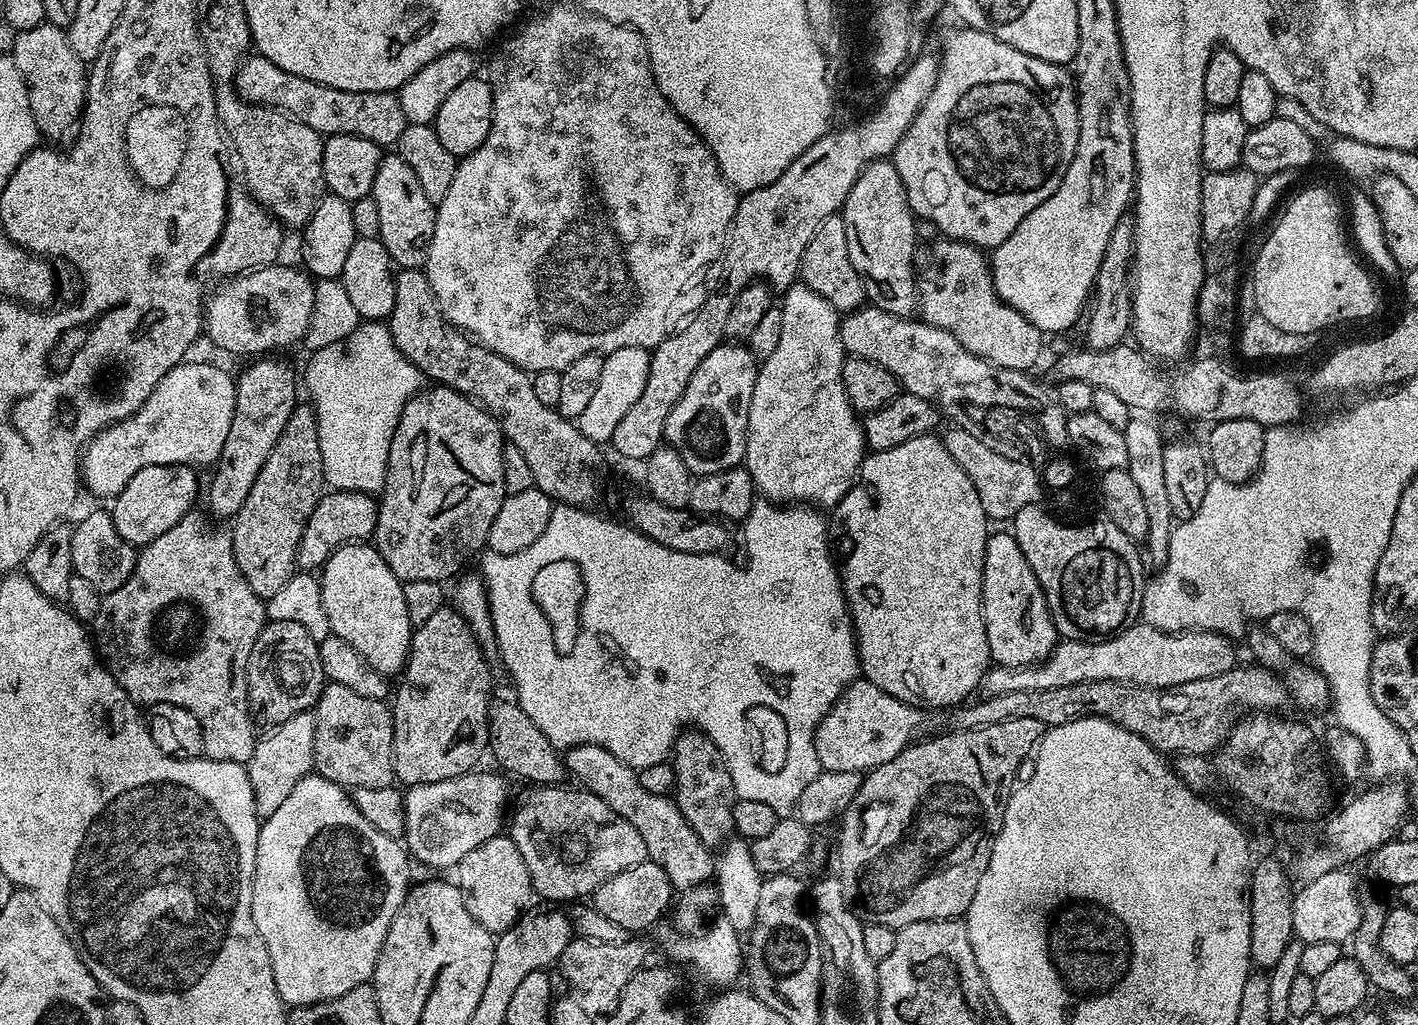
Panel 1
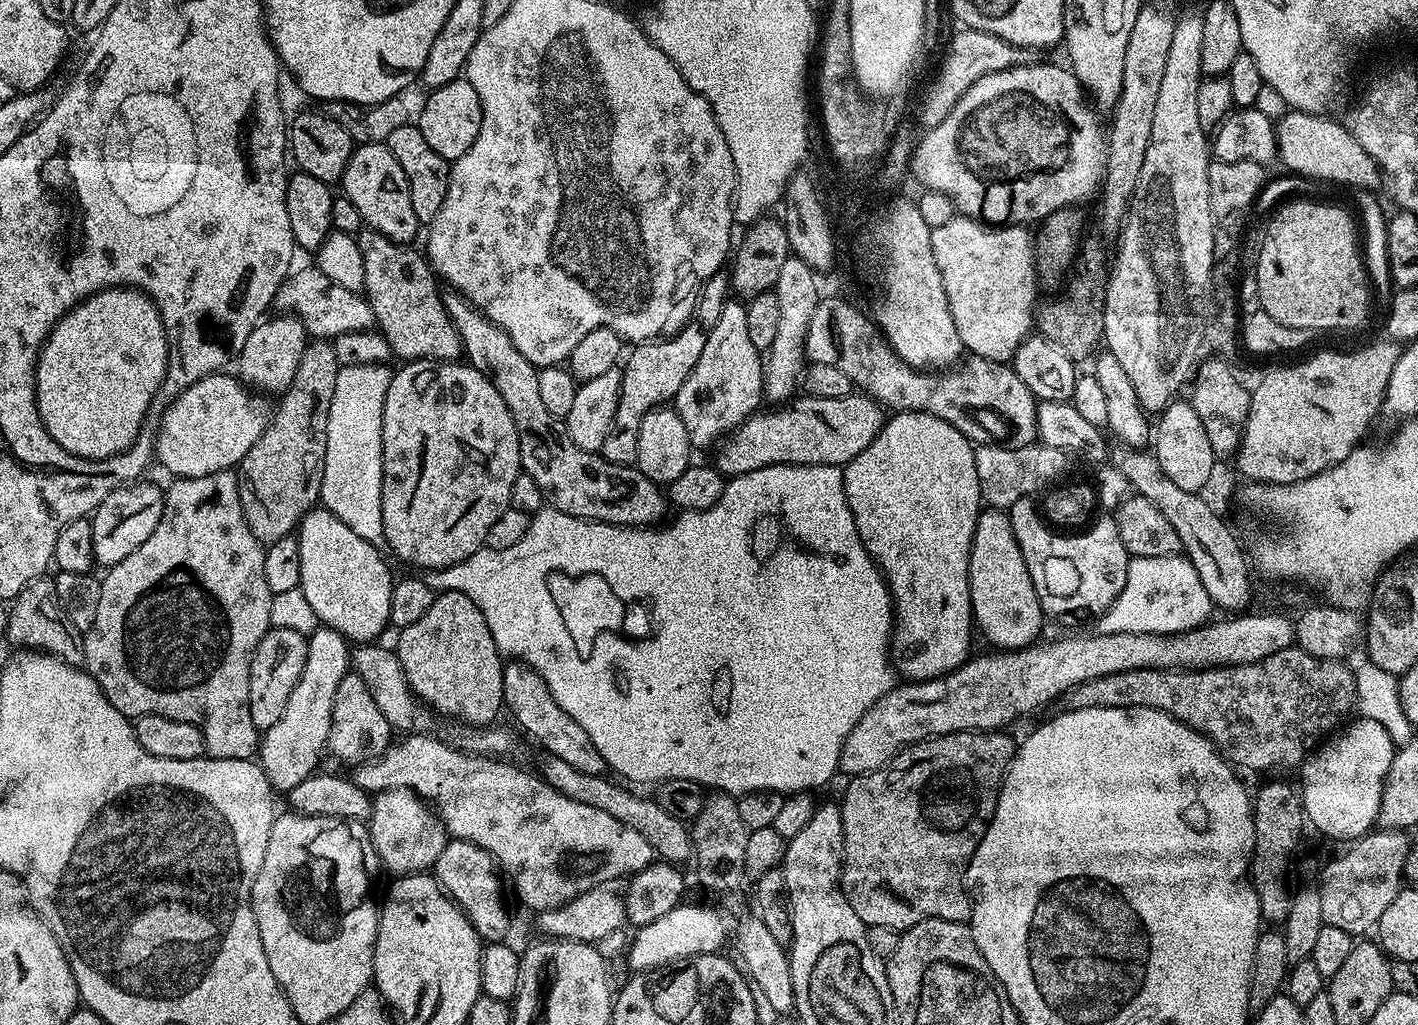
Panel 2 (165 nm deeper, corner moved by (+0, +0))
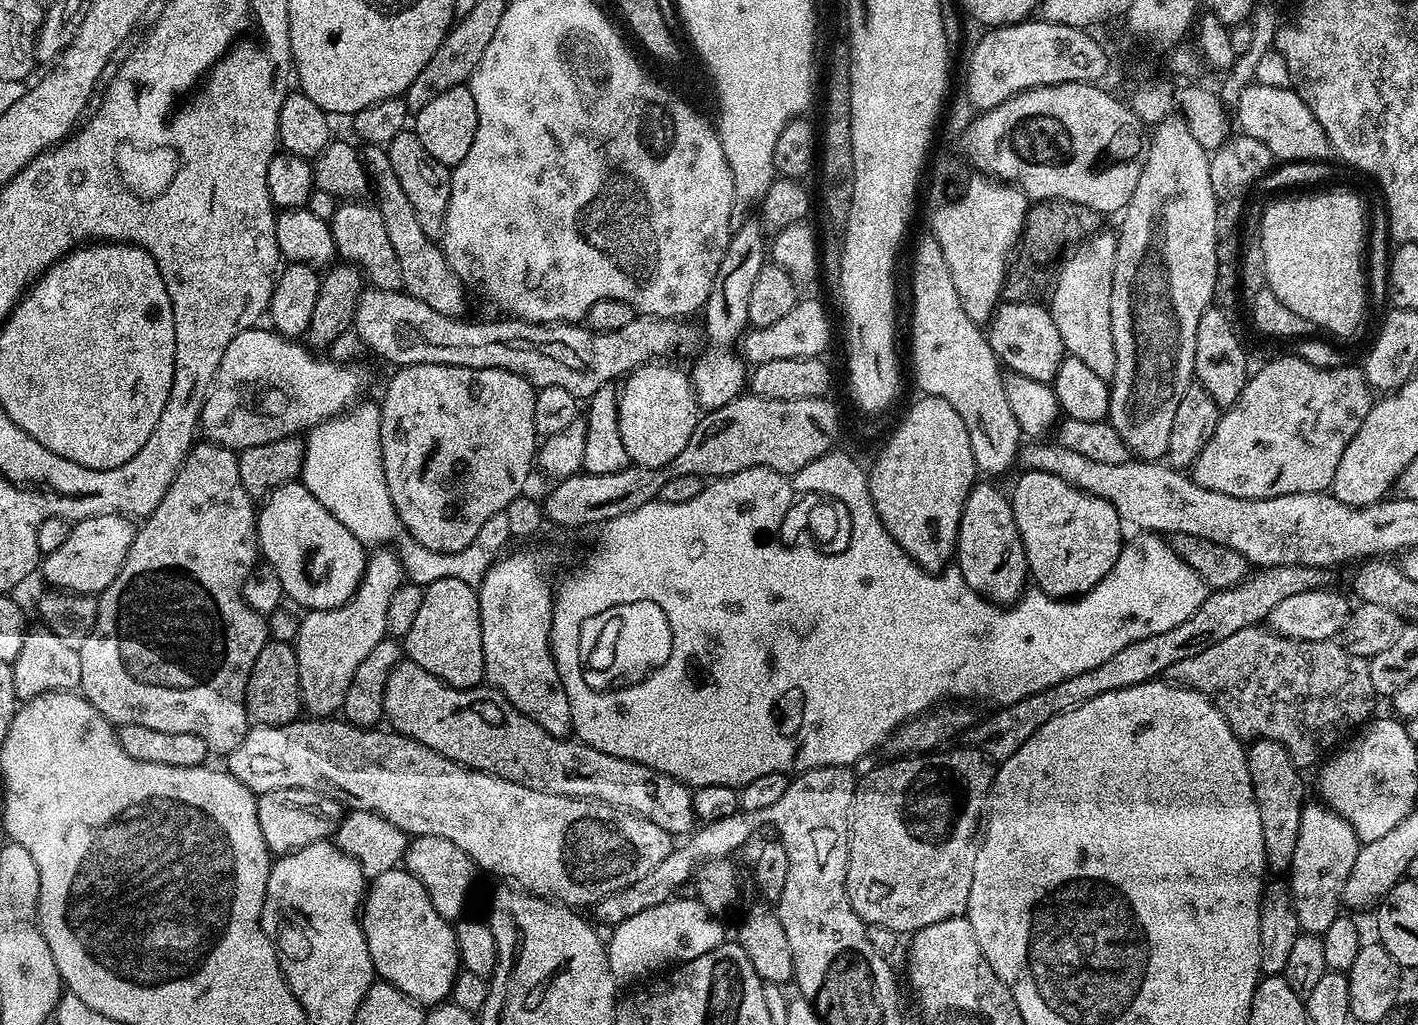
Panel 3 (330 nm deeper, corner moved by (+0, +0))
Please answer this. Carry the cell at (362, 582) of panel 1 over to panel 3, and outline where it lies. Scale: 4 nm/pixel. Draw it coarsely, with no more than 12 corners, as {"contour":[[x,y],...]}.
{"contour":[[302,482],[271,489],[258,552],[314,612],[364,579],[360,544]]}

